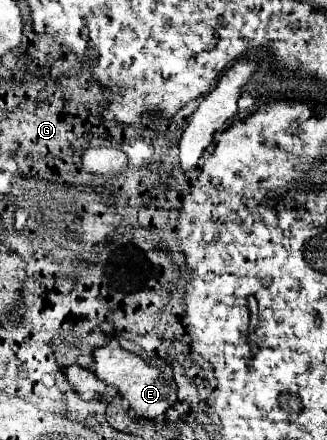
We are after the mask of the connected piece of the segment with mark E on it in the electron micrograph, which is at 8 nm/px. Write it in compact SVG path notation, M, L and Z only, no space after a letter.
M111 338L105 346L97 348L93 352L93 356L95 356L95 374L103 382L115 386L121 392L121 396L129 402L131 410L137 416L141 416L145 420L153 420L153 418L165 414L165 410L177 402L175 382L167 380L163 376L163 370L149 366L141 356L135 356L135 354L127 352L125 348L121 348L117 338Z

